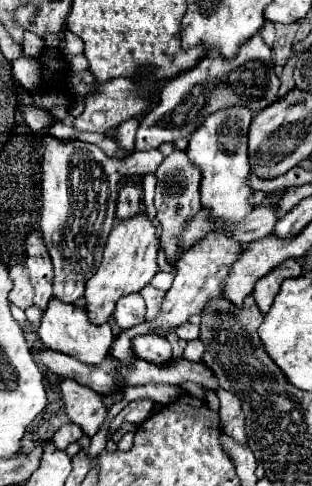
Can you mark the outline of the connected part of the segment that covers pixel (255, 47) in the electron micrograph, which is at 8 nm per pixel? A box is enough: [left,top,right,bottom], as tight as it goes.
[135,33,279,151]

